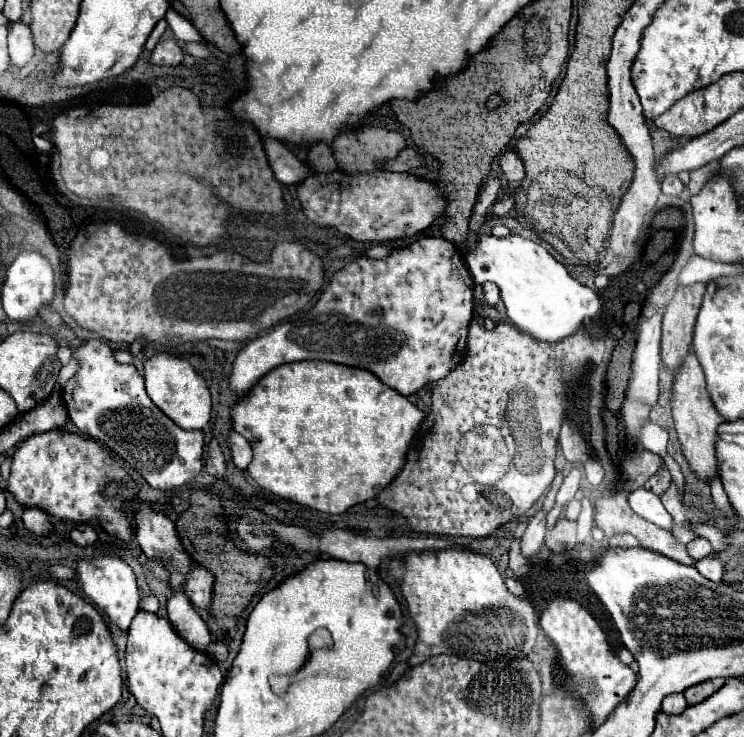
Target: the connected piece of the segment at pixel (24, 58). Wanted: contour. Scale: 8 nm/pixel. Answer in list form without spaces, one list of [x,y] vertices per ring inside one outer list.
[[[23,20],[13,22],[9,26],[9,58],[11,58],[11,64],[17,68],[25,66],[33,58],[33,52],[35,52],[35,44],[33,44],[31,28]]]

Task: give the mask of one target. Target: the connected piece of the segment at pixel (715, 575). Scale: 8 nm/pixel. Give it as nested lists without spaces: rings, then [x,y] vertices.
[[[717,554],[707,556],[707,558],[703,558],[703,560],[697,560],[697,562],[695,562],[695,568],[697,568],[697,572],[699,572],[701,576],[709,578],[711,582],[721,582],[723,564],[721,564],[721,560],[719,560]]]

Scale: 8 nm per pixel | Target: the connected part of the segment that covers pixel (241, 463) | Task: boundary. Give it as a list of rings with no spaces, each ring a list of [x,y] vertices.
[[[231,432],[229,434],[229,446],[231,446],[231,454],[233,454],[235,466],[245,470],[251,464],[251,460],[253,460],[253,450],[251,450],[249,442],[241,434]]]

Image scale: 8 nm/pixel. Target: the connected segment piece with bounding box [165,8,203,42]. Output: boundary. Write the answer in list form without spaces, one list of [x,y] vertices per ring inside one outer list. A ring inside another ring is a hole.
[[[169,8],[165,14],[165,20],[179,42],[201,42],[203,40],[201,34],[197,34],[195,26],[185,16],[181,16],[177,10]]]

